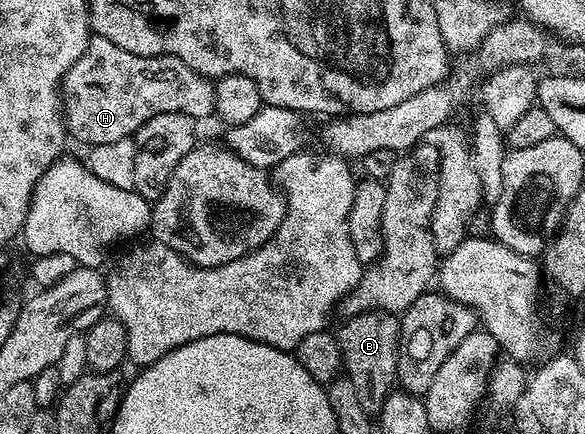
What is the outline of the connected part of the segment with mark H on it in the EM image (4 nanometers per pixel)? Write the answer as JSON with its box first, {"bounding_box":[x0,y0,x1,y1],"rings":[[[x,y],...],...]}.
{"bounding_box":[60,34,215,146],"rings":[[[97,34],[91,35],[86,52],[80,59],[73,64],[66,76],[62,79],[60,91],[64,101],[64,115],[66,118],[66,126],[71,137],[74,136],[78,140],[83,140],[86,146],[95,144],[107,144],[108,142],[120,142],[121,140],[133,137],[140,126],[144,126],[144,122],[148,122],[148,118],[156,118],[156,114],[168,114],[169,112],[179,112],[180,114],[188,114],[195,122],[202,122],[209,116],[215,115],[214,111],[214,86],[209,76],[201,76],[196,74],[196,70],[192,70],[192,66],[184,66],[184,62],[180,62],[180,58],[175,56],[137,56],[136,54],[128,54],[128,50],[120,50],[120,46],[116,46],[116,42],[108,42],[108,38]]]}

